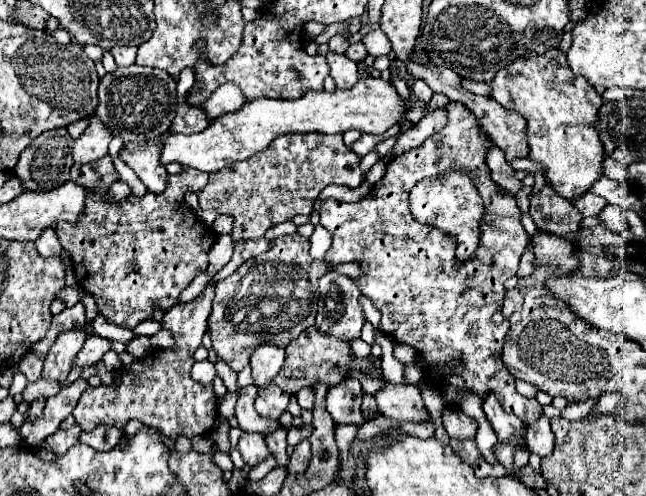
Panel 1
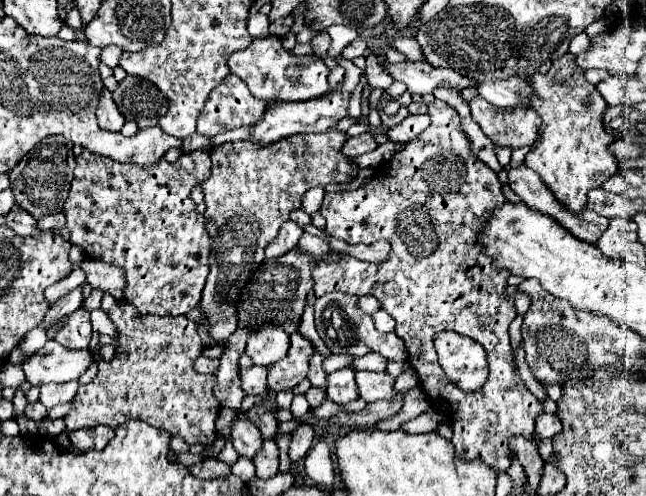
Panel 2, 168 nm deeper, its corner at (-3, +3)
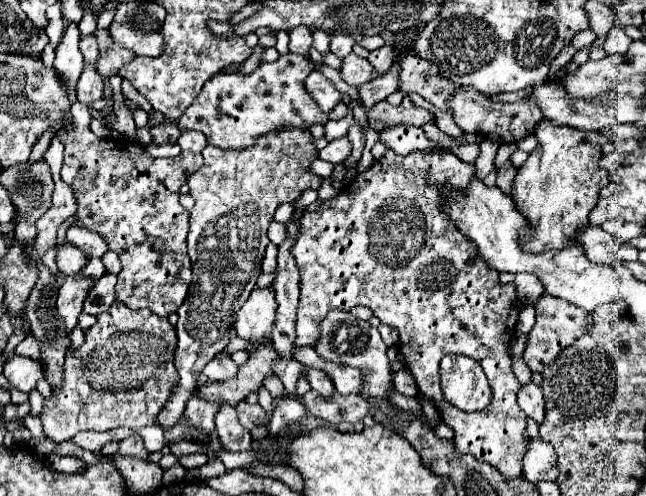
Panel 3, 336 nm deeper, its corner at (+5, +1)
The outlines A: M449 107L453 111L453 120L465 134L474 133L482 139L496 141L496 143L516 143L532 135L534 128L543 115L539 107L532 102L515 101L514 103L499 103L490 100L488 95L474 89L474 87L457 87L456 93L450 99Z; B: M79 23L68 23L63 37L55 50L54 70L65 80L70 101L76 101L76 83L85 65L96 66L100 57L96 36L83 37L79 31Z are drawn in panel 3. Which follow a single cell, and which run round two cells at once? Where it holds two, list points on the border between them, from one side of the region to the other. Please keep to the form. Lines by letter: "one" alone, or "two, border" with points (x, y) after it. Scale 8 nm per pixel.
A: one
B: two, border (81, 36), (78, 48), (86, 64)

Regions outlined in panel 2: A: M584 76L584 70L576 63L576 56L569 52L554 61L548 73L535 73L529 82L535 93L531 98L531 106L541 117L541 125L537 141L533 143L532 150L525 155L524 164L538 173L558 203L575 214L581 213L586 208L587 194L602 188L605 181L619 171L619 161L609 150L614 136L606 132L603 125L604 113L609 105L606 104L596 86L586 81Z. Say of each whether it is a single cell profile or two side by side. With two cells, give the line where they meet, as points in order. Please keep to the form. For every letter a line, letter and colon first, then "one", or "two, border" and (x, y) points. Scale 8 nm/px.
A: one

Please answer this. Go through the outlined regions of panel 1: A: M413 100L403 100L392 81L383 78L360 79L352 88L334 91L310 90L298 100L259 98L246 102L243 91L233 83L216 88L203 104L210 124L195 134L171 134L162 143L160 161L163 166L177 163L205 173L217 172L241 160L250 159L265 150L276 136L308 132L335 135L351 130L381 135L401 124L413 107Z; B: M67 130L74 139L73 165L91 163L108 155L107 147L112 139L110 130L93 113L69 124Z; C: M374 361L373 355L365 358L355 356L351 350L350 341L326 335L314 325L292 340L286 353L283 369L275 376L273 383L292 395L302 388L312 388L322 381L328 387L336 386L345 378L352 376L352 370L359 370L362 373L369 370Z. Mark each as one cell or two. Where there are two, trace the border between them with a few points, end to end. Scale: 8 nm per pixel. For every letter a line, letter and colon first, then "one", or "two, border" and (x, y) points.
A: two, border (246, 102), (238, 110), (229, 111), (210, 121)
B: two, border (89, 114), (88, 125), (74, 140)
C: one

